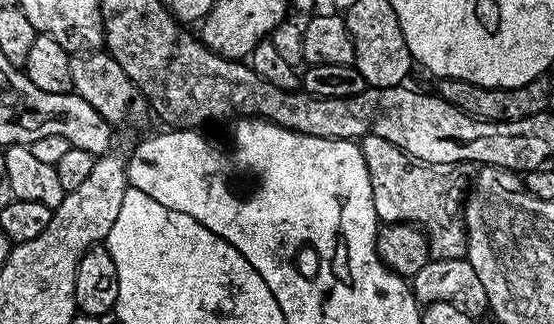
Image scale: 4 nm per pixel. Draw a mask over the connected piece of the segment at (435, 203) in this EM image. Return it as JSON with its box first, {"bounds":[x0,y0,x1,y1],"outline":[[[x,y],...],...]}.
{"bounds":[359,135,470,259],"outline":[[[367,135],[359,140],[360,149],[366,161],[368,170],[368,189],[370,198],[374,201],[376,218],[381,224],[414,223],[428,236],[428,253],[434,259],[463,259],[468,254],[468,232],[464,225],[462,212],[466,192],[470,187],[470,175],[459,163],[421,163],[412,159],[402,149],[390,145],[386,137]]]}

